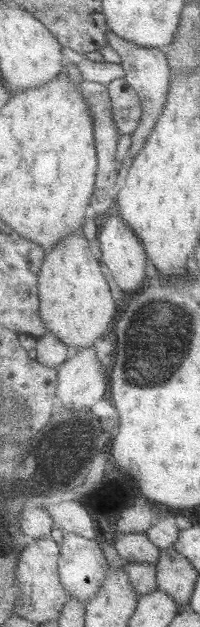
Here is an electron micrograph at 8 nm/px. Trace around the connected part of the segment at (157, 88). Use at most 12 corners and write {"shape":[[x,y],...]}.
{"shape":[[108,30],[108,40],[143,99],[130,157],[146,148],[173,85],[168,50]]}

